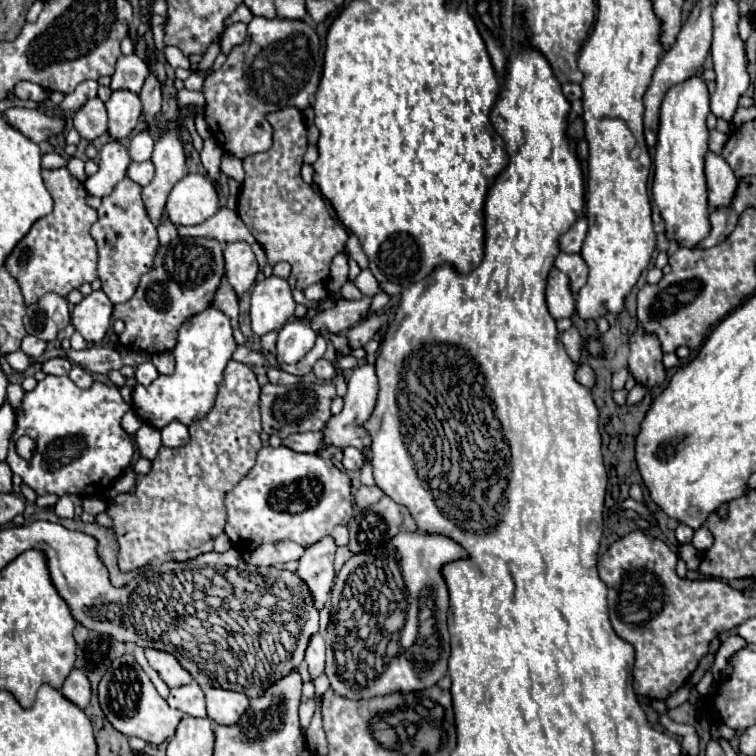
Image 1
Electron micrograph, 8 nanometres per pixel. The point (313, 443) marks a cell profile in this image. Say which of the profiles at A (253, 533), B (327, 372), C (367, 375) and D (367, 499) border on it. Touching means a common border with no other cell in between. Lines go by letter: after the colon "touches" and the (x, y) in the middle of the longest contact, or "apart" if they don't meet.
A: touches (300, 451)
B: apart
C: touches (320, 440)
D: apart

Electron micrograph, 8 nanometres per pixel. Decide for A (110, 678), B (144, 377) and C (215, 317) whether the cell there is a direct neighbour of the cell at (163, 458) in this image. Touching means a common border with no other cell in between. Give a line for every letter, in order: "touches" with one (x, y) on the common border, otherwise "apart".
A: apart
B: apart
C: touches (215, 396)

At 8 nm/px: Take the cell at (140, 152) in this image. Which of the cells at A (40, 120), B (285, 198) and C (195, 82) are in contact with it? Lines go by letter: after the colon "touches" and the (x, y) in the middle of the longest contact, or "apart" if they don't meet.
A: apart
B: apart
C: apart

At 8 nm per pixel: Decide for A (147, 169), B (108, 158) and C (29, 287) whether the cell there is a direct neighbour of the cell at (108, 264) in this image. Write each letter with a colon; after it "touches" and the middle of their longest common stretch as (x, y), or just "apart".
A: touches (134, 181)
B: touches (114, 187)
C: touches (95, 242)

